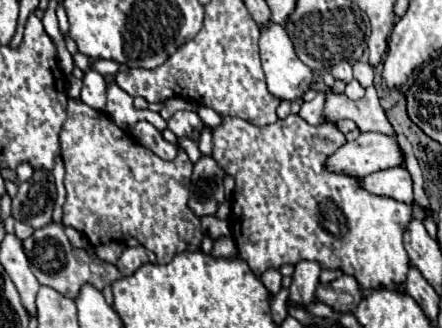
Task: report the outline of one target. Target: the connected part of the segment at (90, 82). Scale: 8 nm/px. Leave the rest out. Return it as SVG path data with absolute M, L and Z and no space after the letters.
M89 69L83 77L83 89L81 89L81 101L89 105L91 109L101 111L105 107L105 95L107 95L107 83L103 75L99 75L95 69Z

